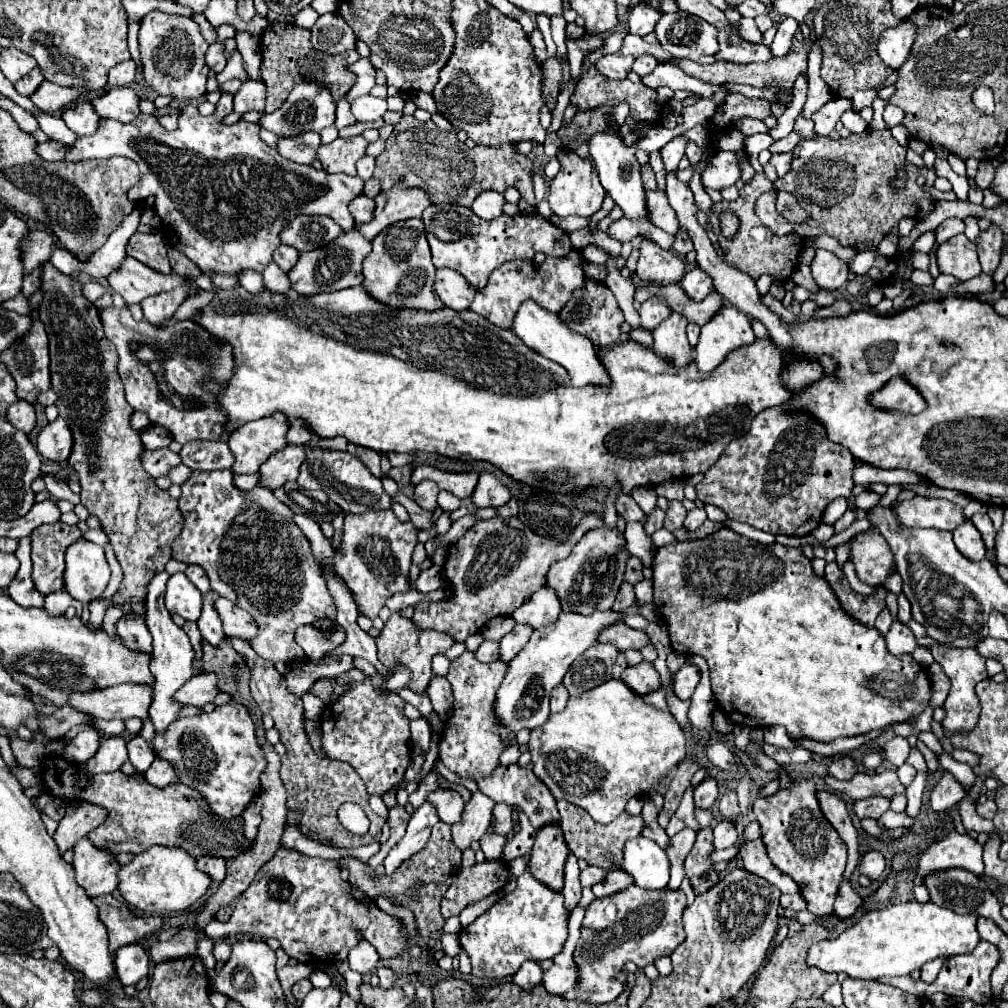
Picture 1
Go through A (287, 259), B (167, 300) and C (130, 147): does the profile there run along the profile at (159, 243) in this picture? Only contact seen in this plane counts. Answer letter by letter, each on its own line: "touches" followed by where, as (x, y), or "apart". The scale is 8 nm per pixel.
A: apart
B: apart
C: touches (165, 239)

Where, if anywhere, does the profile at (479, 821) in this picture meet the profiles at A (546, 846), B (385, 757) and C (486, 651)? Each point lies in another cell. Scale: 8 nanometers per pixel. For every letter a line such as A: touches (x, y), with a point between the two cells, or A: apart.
A: apart
B: apart
C: apart

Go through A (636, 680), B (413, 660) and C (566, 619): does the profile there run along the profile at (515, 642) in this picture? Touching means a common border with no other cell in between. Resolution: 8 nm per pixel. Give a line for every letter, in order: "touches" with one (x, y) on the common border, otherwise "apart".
A: apart
B: apart
C: touches (524, 645)

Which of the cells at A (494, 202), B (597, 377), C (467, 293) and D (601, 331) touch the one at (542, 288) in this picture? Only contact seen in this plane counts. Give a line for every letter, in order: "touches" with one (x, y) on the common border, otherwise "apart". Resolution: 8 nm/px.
A: apart
B: touches (537, 305)
C: touches (472, 299)
D: touches (571, 294)

